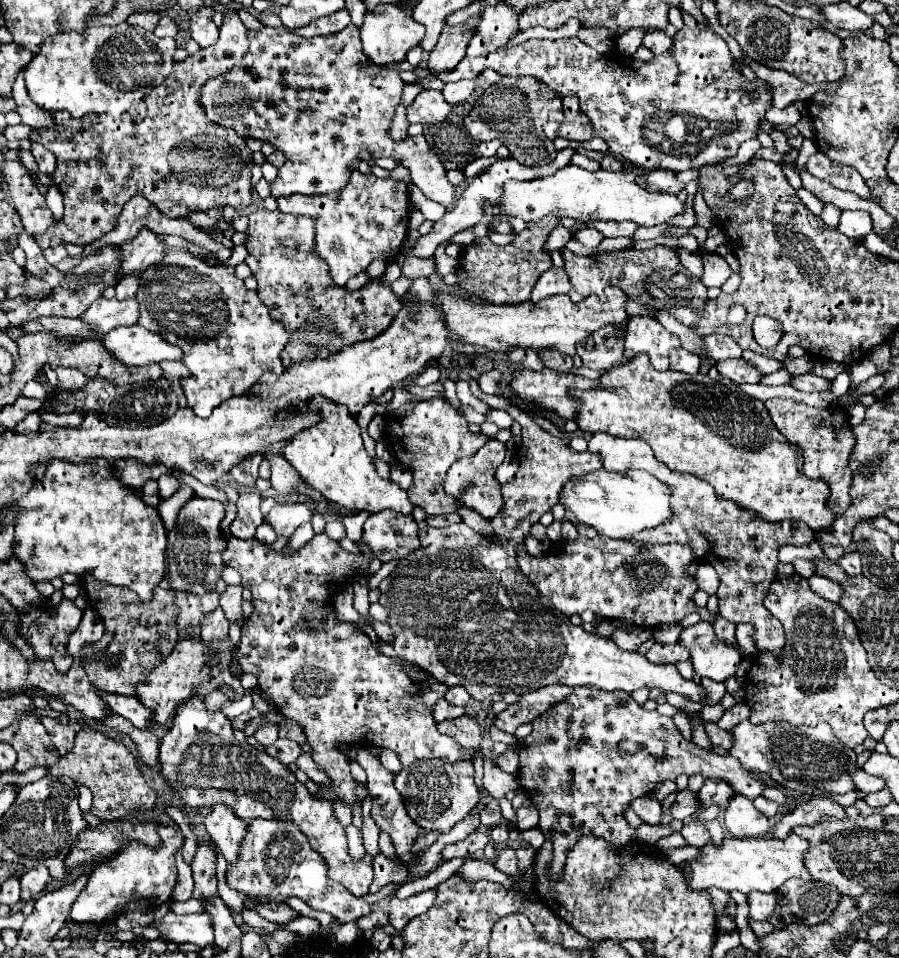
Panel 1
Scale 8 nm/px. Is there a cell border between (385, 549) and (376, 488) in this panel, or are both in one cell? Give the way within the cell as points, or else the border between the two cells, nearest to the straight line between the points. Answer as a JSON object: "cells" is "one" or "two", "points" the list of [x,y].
{"cells":"two","points":[[371,513],[391,509],[392,511],[402,512],[402,515],[411,515]]}

